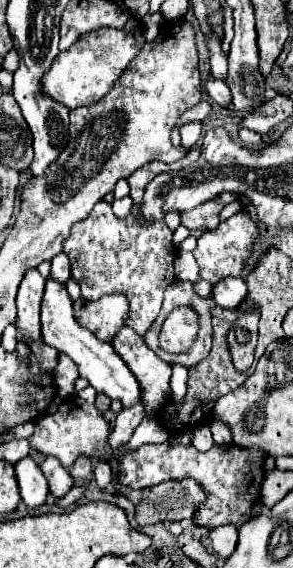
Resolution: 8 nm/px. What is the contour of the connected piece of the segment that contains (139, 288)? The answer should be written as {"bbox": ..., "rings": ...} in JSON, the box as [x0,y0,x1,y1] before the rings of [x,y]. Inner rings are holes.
{"bbox":[63,201,177,335],"rings":[[[99,201],[87,219],[73,225],[63,247],[71,259],[71,275],[81,285],[81,295],[89,301],[97,301],[109,293],[127,295],[131,305],[127,325],[139,335],[145,335],[159,315],[165,289],[175,279],[173,261],[177,249],[173,245],[173,231],[167,229],[163,221],[143,225],[135,213],[125,219],[117,219],[111,205],[107,201]]]}

